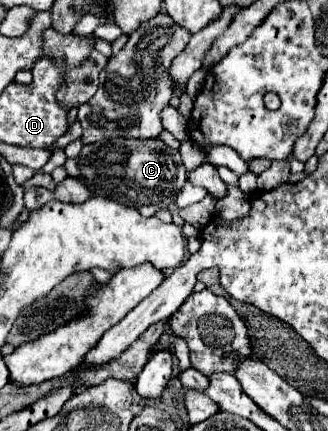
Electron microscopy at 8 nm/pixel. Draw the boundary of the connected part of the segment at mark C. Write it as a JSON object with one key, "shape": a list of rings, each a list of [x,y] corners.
{"shape":[[[111,138],[105,142],[93,142],[91,146],[83,146],[81,154],[77,158],[71,158],[65,162],[67,174],[77,178],[79,182],[83,182],[89,192],[93,196],[105,196],[111,198],[115,202],[121,202],[129,208],[139,210],[143,216],[153,216],[157,210],[161,208],[169,208],[179,190],[183,188],[183,184],[187,182],[187,170],[181,162],[181,154],[177,148],[167,146],[161,138],[149,138],[149,140],[141,140],[141,138]]]}

